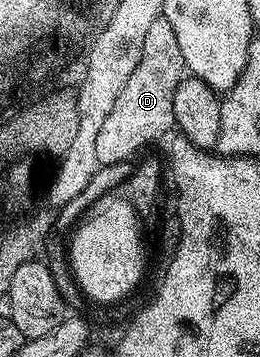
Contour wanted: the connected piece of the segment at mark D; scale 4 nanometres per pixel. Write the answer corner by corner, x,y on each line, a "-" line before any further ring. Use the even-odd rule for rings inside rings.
161,17
153,21
153,25
149,25
149,30
145,32
141,59
137,61
137,67
130,74
129,81
125,81
125,89
121,89
117,101
113,101
109,117
105,117
101,129
97,132
99,164
107,168
114,163
123,163
126,159
134,160
146,143
161,138
167,130
175,127
173,93
177,93
177,85
184,78
185,66
180,44
169,21

